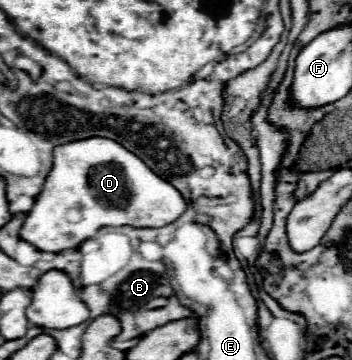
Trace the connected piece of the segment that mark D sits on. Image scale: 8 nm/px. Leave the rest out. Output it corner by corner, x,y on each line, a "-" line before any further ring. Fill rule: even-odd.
86,138
54,148
54,164
34,208
20,230
22,240
42,252
78,248
106,226
156,228
174,222
186,210
182,194
156,176
138,156
110,138

